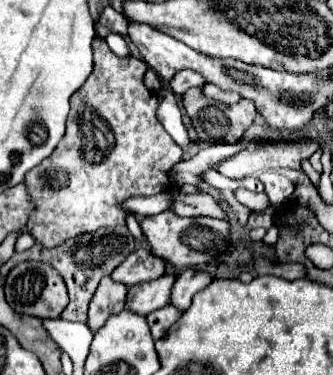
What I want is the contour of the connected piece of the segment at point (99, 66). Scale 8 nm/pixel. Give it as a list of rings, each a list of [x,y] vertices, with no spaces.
[[[94,37],[94,71],[92,75],[88,77],[88,81],[72,95],[70,99],[70,113],[68,113],[68,121],[66,121],[66,135],[62,137],[58,149],[46,157],[36,169],[32,169],[28,175],[26,175],[26,181],[28,181],[28,189],[32,189],[32,199],[36,201],[36,213],[32,213],[30,221],[28,221],[28,233],[44,247],[56,247],[56,245],[62,245],[66,243],[68,239],[74,239],[82,233],[94,233],[98,231],[100,227],[114,227],[114,225],[126,225],[126,215],[130,213],[128,209],[122,207],[122,203],[130,197],[146,197],[146,195],[156,195],[156,193],[162,193],[162,191],[168,191],[170,187],[170,169],[182,159],[182,149],[178,147],[178,143],[174,143],[174,139],[168,135],[168,131],[164,129],[164,125],[160,123],[156,111],[158,111],[158,95],[148,91],[146,85],[144,85],[144,71],[148,69],[148,65],[142,61],[142,59],[120,59],[116,57],[108,43],[102,39],[102,37]]]

